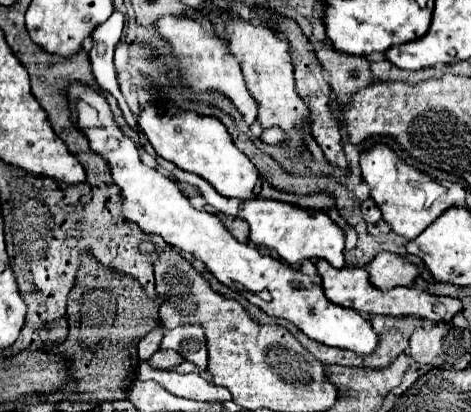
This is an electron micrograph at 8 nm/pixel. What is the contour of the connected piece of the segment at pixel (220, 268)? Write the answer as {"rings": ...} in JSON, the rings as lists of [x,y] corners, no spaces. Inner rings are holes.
{"rings":[[[73,82],[67,86],[67,94],[75,98],[85,98],[85,102],[89,102],[89,106],[93,106],[101,114],[103,132],[97,130],[97,134],[89,134],[89,146],[95,154],[105,158],[111,178],[113,182],[117,182],[117,188],[121,190],[121,212],[129,222],[135,222],[145,234],[157,234],[173,248],[179,248],[195,256],[221,284],[233,288],[235,292],[241,292],[251,304],[259,306],[269,316],[293,322],[309,338],[323,342],[327,346],[347,348],[357,354],[371,354],[375,350],[377,334],[373,332],[371,322],[355,310],[345,310],[343,306],[329,302],[323,294],[319,274],[301,274],[287,262],[261,254],[253,244],[243,244],[235,240],[233,234],[225,230],[225,224],[217,214],[193,208],[189,198],[179,190],[177,182],[169,180],[159,170],[149,168],[141,162],[137,146],[117,128],[113,112],[99,92],[81,82]],[[107,140],[117,140],[117,146],[109,150]],[[265,288],[273,296],[271,302],[265,302],[259,296],[259,292]]]}

